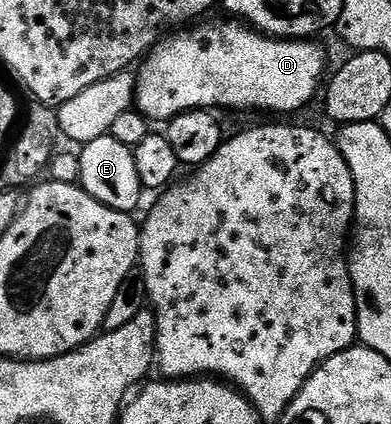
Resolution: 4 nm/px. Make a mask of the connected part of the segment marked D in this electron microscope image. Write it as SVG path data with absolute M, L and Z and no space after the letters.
M236 19L224 20L218 25L194 24L189 27L194 29L186 33L170 32L162 36L140 62L141 74L138 72L135 77L135 105L150 122L165 123L189 109L213 111L216 105L221 109L262 109L265 113L291 113L303 108L316 93L318 96L326 73L325 53L316 45L316 40L271 37Z

